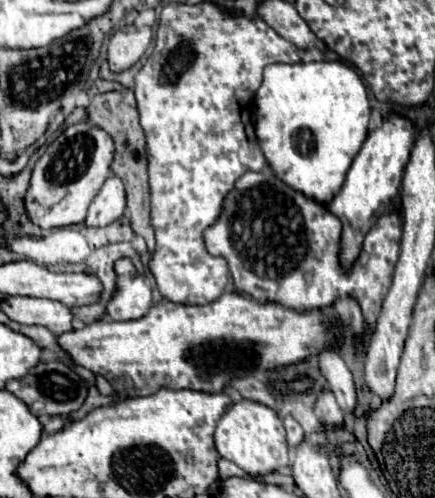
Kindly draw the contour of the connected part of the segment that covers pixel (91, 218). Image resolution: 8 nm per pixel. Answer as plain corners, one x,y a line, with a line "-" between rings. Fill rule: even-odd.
109,176
101,188
101,192
93,198
89,206
89,214
85,224
87,226
107,226
123,216
127,208
125,186
119,176

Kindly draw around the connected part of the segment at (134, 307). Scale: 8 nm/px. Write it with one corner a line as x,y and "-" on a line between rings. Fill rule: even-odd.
119,258
115,262
117,286
107,304
107,312
113,320
135,320
145,316
151,306
151,288
137,272
131,258

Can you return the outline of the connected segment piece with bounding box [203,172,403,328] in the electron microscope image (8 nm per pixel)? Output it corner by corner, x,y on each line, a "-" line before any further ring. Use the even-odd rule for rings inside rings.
245,172
225,196
223,208
215,224
205,228
205,246
211,256
221,256
229,264
229,272
235,288
241,294
251,296
253,300
265,304
275,302
283,308
291,308
297,312
311,310
329,310
339,298
353,298
359,302
367,326
375,326
377,316
381,312
383,298
389,292
393,270
399,258
399,242
401,242
401,226
403,218
397,208
391,208
389,214
381,216
379,222
369,230
363,240
359,258
353,262
349,270
341,266
341,220
329,212
325,204
319,204
307,198
301,192
291,190
283,180
279,180
273,172

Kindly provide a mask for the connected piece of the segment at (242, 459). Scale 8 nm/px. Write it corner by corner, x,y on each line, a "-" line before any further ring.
239,400
225,410
215,428
215,446
223,458
235,462
251,476
263,476
289,464
283,422
271,408
253,400

